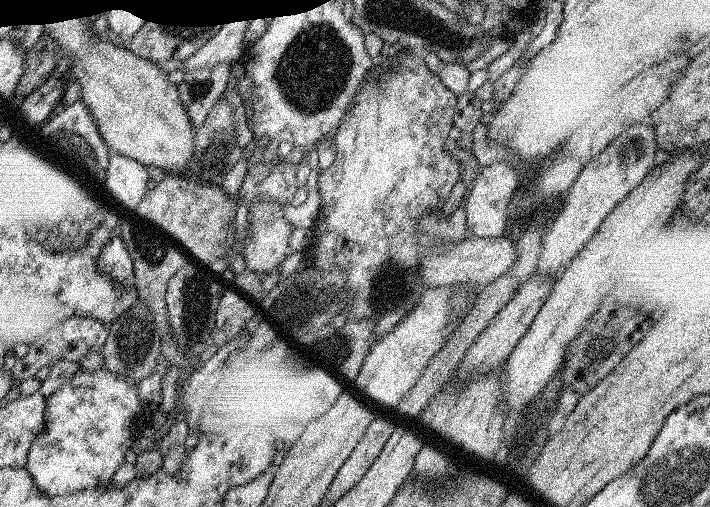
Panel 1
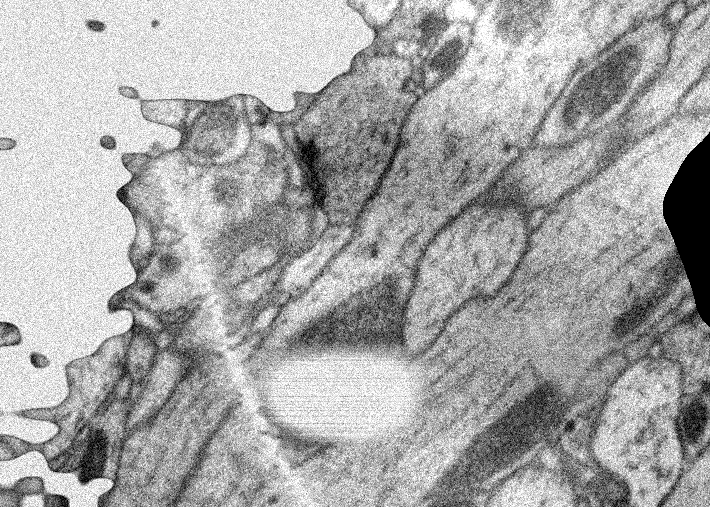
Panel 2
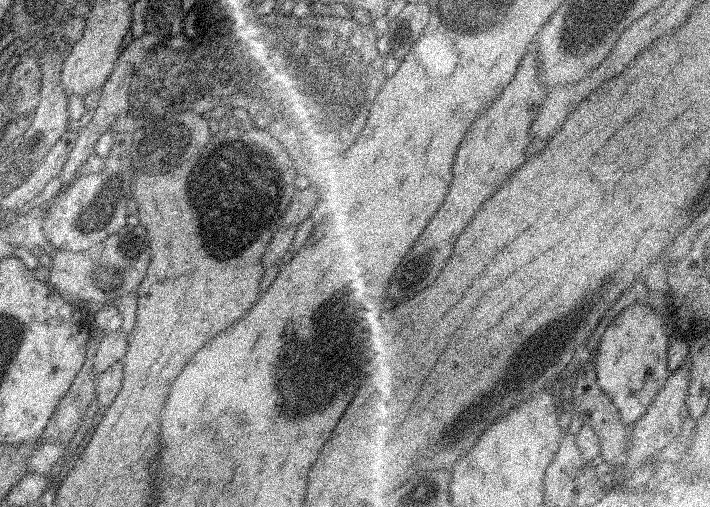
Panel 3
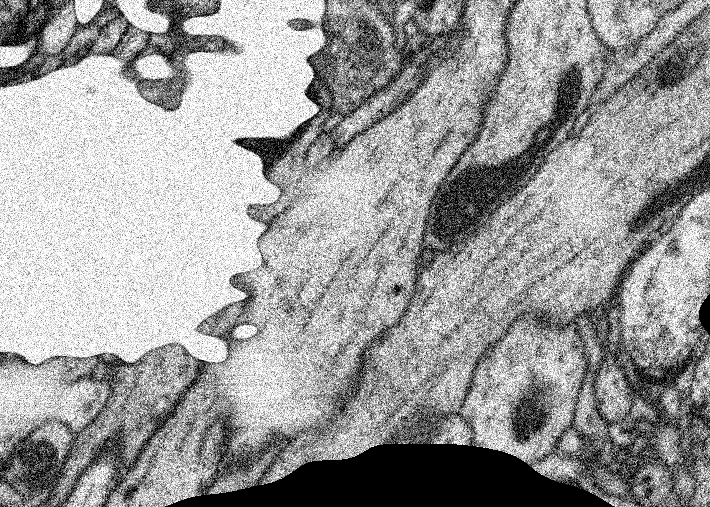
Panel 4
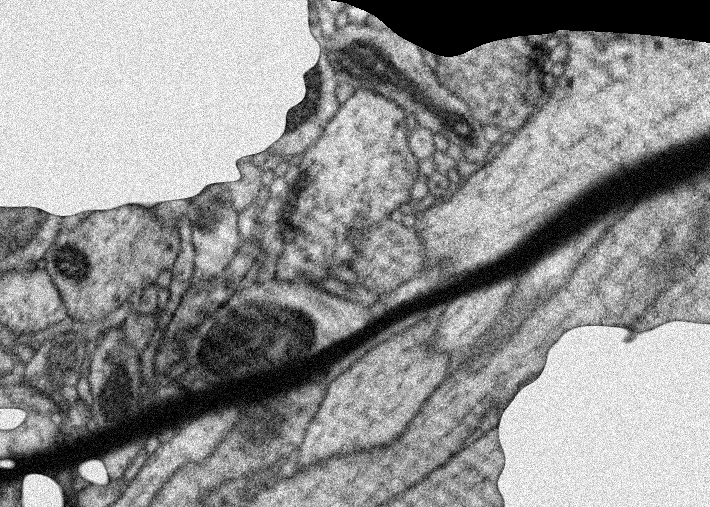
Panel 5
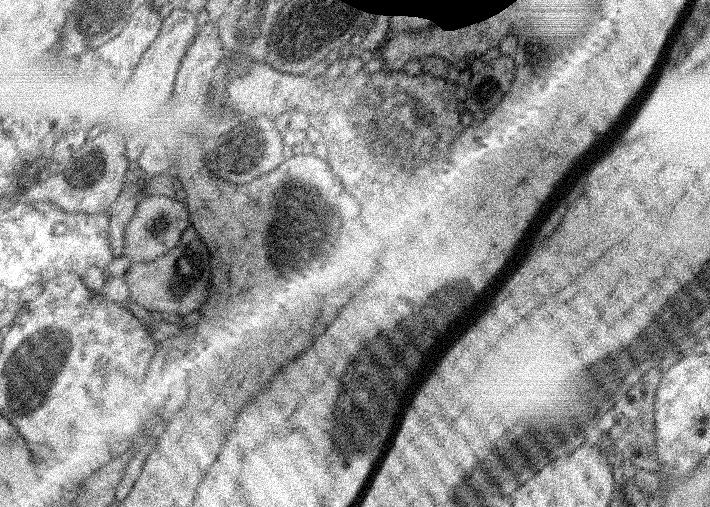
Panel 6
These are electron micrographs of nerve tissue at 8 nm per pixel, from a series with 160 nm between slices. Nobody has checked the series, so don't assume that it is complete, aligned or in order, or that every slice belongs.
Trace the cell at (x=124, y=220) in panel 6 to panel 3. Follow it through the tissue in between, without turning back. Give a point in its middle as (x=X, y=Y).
(x=316, y=77)

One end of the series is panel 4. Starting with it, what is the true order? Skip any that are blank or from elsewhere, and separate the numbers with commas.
4, 3, 6, 2, 5, 1

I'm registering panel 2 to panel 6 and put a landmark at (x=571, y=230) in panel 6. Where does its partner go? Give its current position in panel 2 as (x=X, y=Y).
(x=542, y=239)

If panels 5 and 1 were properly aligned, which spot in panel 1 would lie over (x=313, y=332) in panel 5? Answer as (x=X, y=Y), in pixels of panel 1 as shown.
(x=370, y=286)

